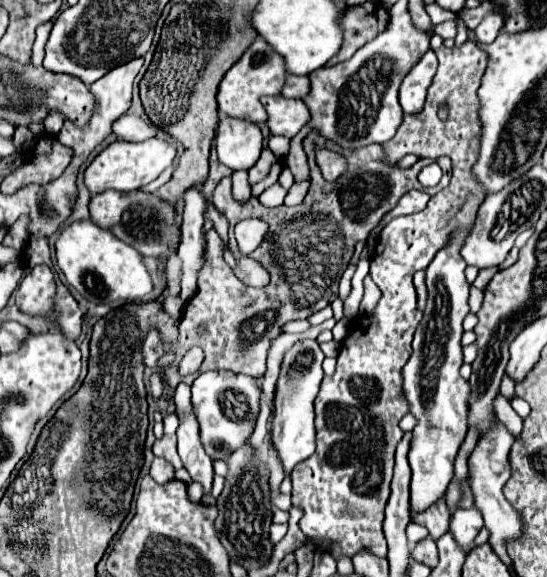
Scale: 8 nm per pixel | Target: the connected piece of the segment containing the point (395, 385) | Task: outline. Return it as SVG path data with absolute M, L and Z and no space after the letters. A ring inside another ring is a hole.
M467 40L461 48L445 48L445 46L441 46L441 48L435 50L435 54L437 54L437 60L439 60L439 68L437 68L437 72L435 72L435 76L433 76L433 84L431 84L429 90L427 90L427 100L425 100L423 110L421 110L417 116L405 116L405 118L403 118L403 124L401 124L399 130L397 130L397 134L395 134L387 144L383 144L383 148L385 148L385 154L387 154L387 162L391 162L391 164L397 164L405 154L414 154L418 158L429 158L434 161L436 161L439 156L449 156L449 158L453 160L453 176L451 176L451 182L449 182L447 188L443 188L443 192L435 194L435 196L429 200L429 204L427 204L425 210L421 210L421 212L417 212L417 214L409 214L409 216L399 216L399 218L391 220L391 222L381 230L381 236L379 236L379 242L377 242L377 246L375 246L375 256L373 256L371 272L369 272L369 274L371 274L373 282L379 286L379 290L383 292L383 296L381 296L381 300L379 300L379 304L377 304L373 316L359 316L357 320L353 320L351 326L357 326L357 328L355 328L355 330L343 340L341 350L339 350L339 356L337 356L337 370L335 370L333 376L323 378L323 382L321 382L321 392L319 392L319 396L317 396L317 400L315 400L317 450L315 450L307 460L299 462L299 464L293 468L293 472L291 472L291 480L293 480L293 492L291 492L291 498L293 498L293 504L295 504L295 506L301 506L303 512L305 512L303 518L299 520L299 528L301 528L301 532L303 532L307 538L321 538L321 540L331 542L333 548L329 550L329 554L331 554L335 560L339 560L341 556L349 556L349 558L353 558L355 554L359 554L359 552L363 552L363 550L369 550L369 552L373 552L375 556L387 558L387 542L385 542L383 528L381 528L381 526L383 526L383 508L385 508L385 504L387 504L387 500L389 500L389 484L391 484L391 476L393 476L393 456L395 456L395 446L397 446L397 442L399 442L401 436L403 436L403 432L401 432L401 428L399 428L399 420L409 412L409 404L407 404L405 394L403 394L403 374L401 374L401 372L403 372L403 366L407 364L407 360L409 360L409 356L411 356L411 340L413 340L413 332L415 332L417 324L421 322L421 310L417 310L417 294L415 294L415 288L413 288L413 274L415 274L417 270L425 270L425 268L431 264L431 260L435 258L435 254L437 254L441 248L445 248L445 246L449 244L451 234L453 234L457 228L469 228L469 226L471 226L471 222L475 220L477 208L479 208L479 204L481 204L483 198L485 198L485 190L483 190L483 186L477 182L477 178L475 178L475 174L473 174L473 164L477 162L477 156L479 156L479 138L481 138L481 120L479 120L479 98L477 98L477 88L479 88L479 84L481 84L481 76L483 76L485 66L487 66L487 60L485 60L487 54L483 54L483 52L481 52L473 42L469 42L469 40ZM439 104L445 104L445 106L449 108L449 118L447 118L445 122L437 118L437 108L439 108Z

